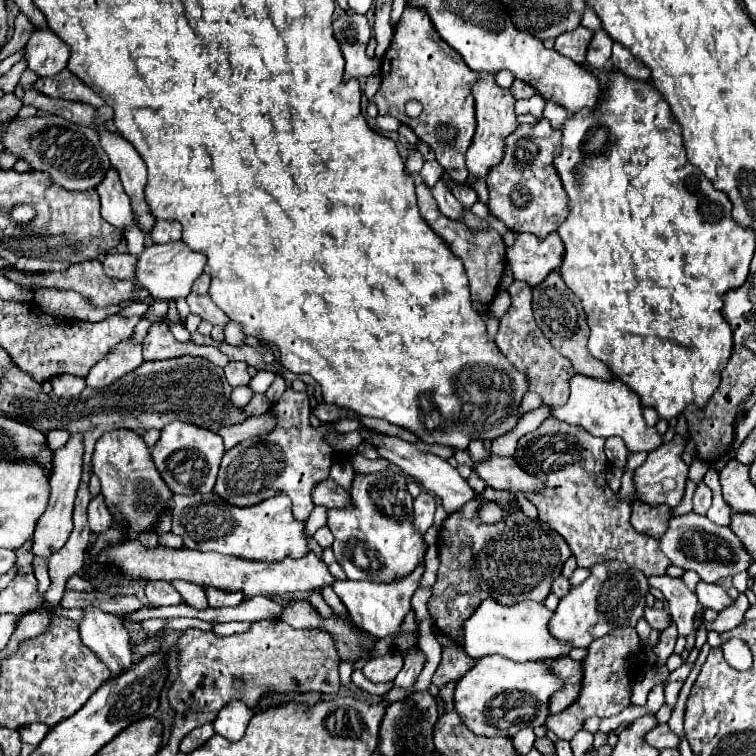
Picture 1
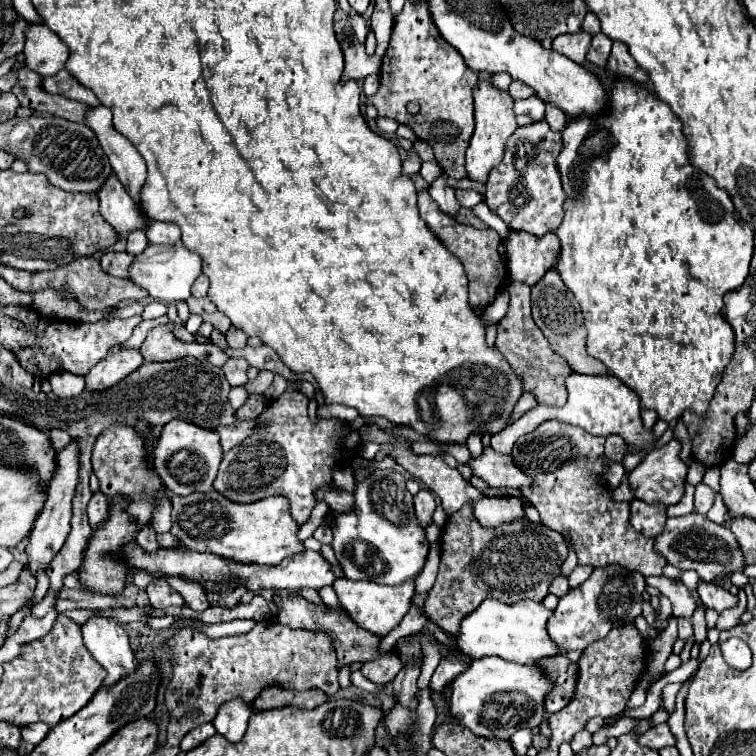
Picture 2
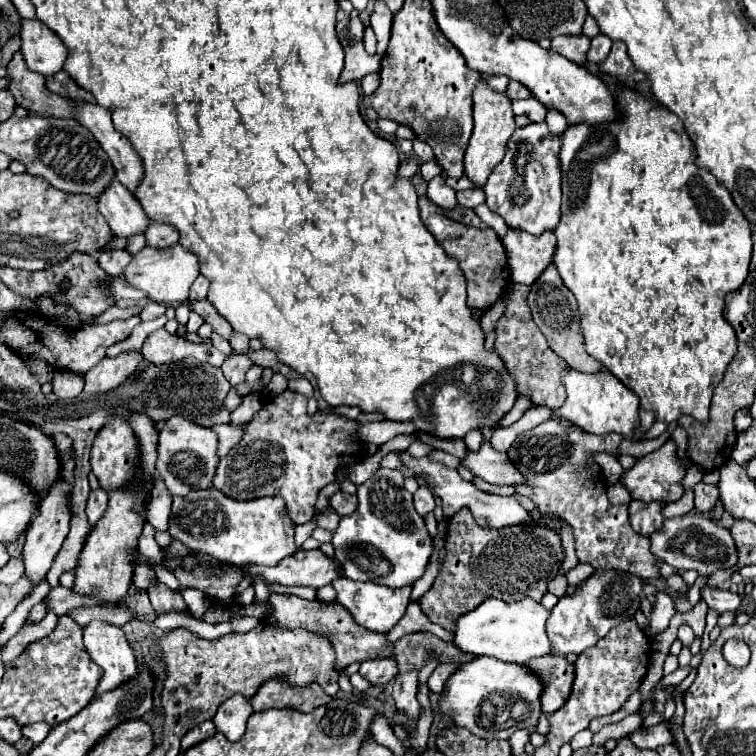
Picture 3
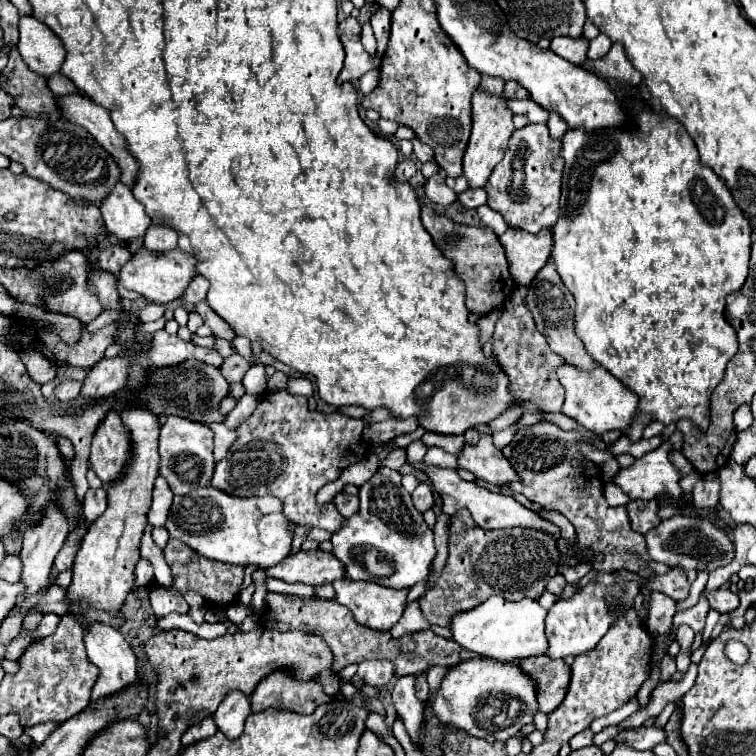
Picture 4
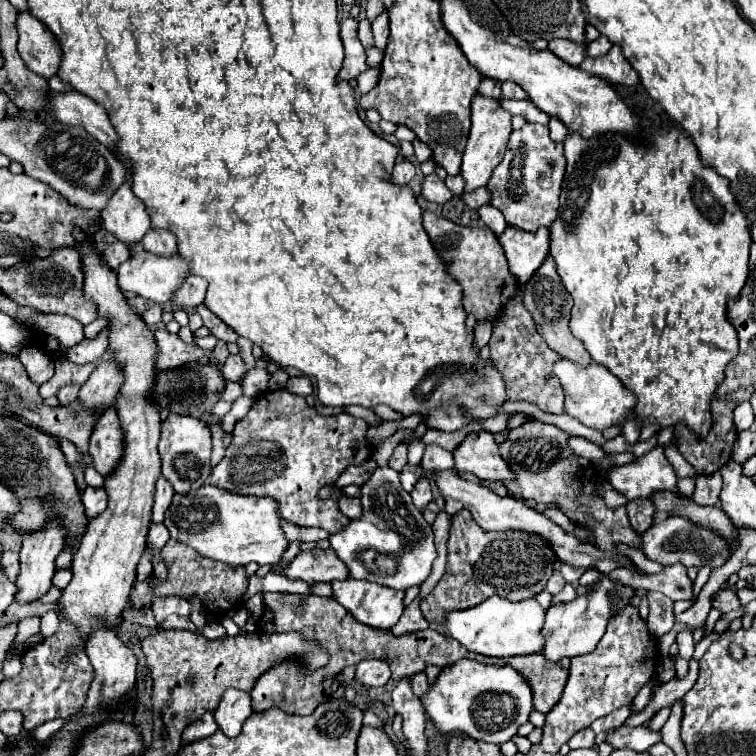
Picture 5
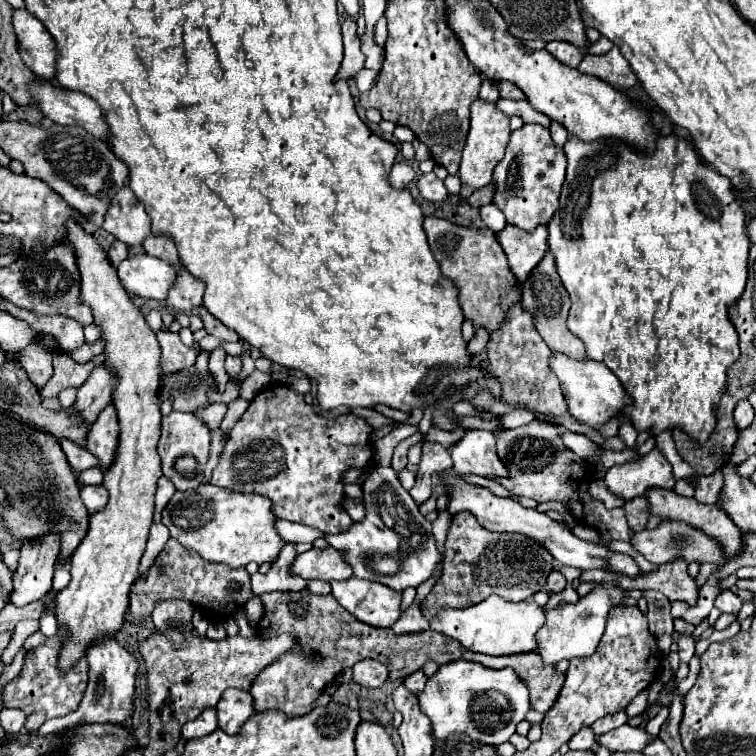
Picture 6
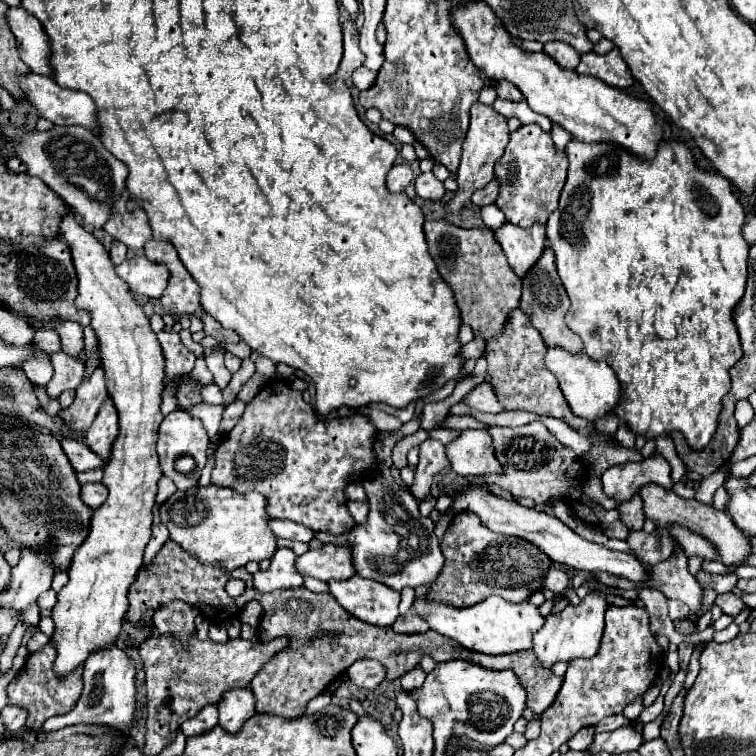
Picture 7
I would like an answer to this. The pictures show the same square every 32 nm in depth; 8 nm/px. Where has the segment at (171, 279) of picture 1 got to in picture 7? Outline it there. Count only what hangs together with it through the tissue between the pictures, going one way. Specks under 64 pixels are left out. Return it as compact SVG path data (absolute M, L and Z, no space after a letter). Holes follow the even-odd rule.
M130 254L114 270L130 286L132 294L160 298L166 288L168 270L160 264L148 262L148 258L144 254Z

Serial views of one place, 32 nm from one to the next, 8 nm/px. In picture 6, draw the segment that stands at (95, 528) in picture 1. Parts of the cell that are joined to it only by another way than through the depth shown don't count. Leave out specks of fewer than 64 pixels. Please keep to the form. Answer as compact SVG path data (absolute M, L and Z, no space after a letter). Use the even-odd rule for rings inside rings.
M100 484L100 486L82 486L82 502L86 504L86 508L88 508L88 512L90 514L94 514L94 512L98 512L102 506L104 506L104 502L108 500L108 490Z

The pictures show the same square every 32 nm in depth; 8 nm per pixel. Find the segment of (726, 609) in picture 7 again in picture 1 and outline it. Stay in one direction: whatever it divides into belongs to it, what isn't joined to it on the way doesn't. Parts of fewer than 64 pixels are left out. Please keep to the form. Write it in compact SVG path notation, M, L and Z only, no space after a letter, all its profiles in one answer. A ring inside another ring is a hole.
M700 580L698 586L696 586L696 596L698 596L698 602L700 602L704 608L712 608L712 610L716 610L716 612L720 612L720 610L732 606L732 602L734 602L722 586L702 582L702 580Z

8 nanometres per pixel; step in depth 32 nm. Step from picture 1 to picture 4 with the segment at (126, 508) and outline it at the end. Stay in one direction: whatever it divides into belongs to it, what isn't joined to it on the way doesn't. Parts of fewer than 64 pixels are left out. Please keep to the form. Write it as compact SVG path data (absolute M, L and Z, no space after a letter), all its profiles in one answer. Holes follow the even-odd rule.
M108 412L94 432L90 446L92 470L102 478L104 486L116 480L128 458L128 430L116 412Z

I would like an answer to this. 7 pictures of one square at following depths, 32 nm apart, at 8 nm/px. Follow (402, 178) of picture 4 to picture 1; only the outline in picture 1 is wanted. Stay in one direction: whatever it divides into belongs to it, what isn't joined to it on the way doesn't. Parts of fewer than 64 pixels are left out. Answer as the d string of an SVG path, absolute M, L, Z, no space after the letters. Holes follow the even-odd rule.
M412 148L410 154L408 154L408 158L406 158L406 172L408 174L418 174L420 168L422 168L422 164L424 164L424 160L422 160L420 152Z

